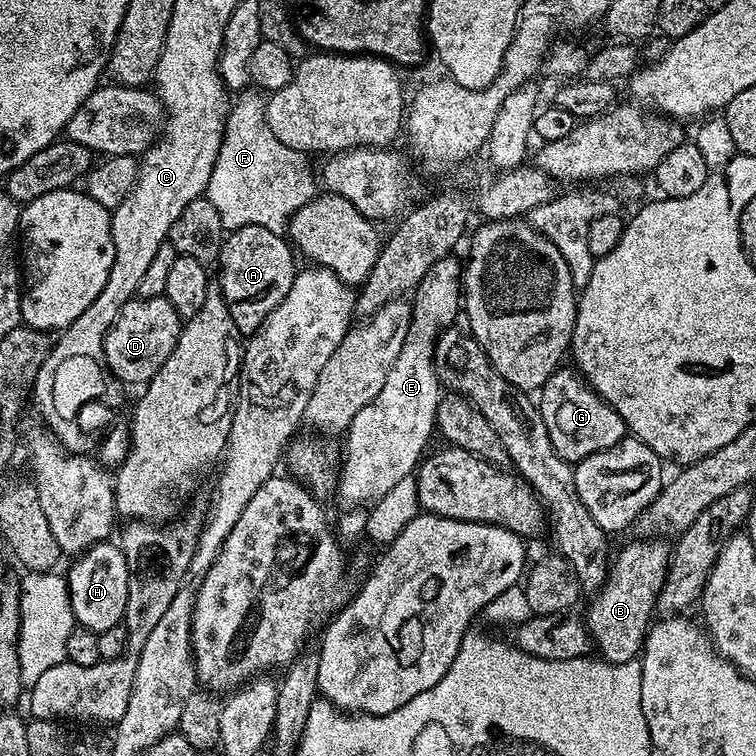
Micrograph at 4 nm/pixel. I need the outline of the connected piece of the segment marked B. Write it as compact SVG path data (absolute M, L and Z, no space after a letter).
M634 538L633 541L620 553L615 553L611 561L608 581L600 588L600 591L591 597L592 605L586 613L587 629L594 641L594 648L603 659L612 664L621 664L637 659L644 647L644 638L648 635L649 628L654 623L654 615L657 611L656 603L660 597L660 591L664 585L664 579L668 573L668 561L670 559L670 544L664 538Z

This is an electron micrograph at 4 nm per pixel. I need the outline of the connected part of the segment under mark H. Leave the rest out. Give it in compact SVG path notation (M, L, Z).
M112 543L95 544L79 558L73 559L72 569L66 572L70 606L77 625L97 634L123 621L128 601L128 560L123 547Z

